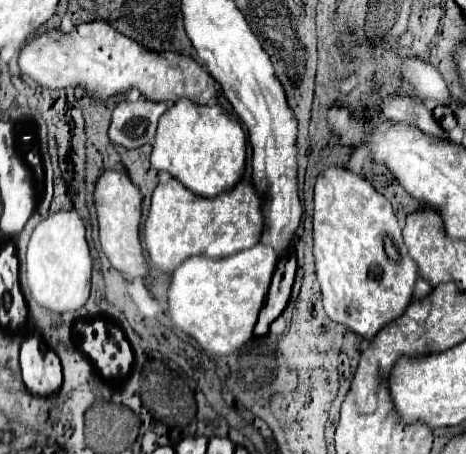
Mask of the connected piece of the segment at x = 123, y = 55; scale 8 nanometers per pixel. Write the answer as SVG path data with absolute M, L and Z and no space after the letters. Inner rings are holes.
M94 20L74 26L70 34L48 30L24 44L18 56L20 70L46 88L66 88L82 84L90 96L106 100L118 92L138 88L142 98L152 102L176 102L190 98L208 104L218 96L216 82L194 58L178 52L152 52L138 42L116 32L108 22ZM80 44L80 46L70 46Z

